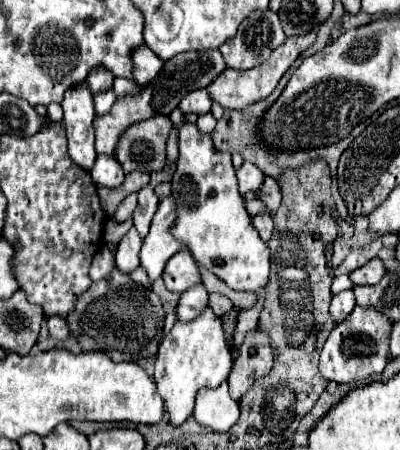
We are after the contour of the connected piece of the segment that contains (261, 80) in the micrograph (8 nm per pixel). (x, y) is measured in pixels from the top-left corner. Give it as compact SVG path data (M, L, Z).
M310 32L310 34L304 34L304 36L296 36L296 38L286 38L286 42L282 46L278 46L272 56L262 62L260 66L252 68L252 70L232 70L232 68L226 68L206 90L210 94L210 98L214 102L218 102L222 108L230 108L230 110L242 110L254 102L260 102L264 98L268 98L272 94L272 90L278 86L280 78L284 76L284 72L292 66L292 62L306 50L312 46L312 42L316 40L316 34Z

